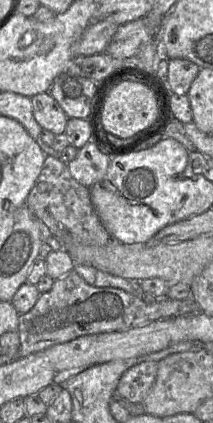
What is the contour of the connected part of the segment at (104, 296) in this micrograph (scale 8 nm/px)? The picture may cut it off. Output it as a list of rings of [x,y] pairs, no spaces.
[[[72,270],[56,279],[51,290],[42,293],[30,311],[19,314],[20,349],[17,359],[80,336],[127,331],[157,320],[172,319],[197,312],[197,304],[193,299],[160,298],[156,303],[148,304],[139,295],[122,289],[90,285]]]

